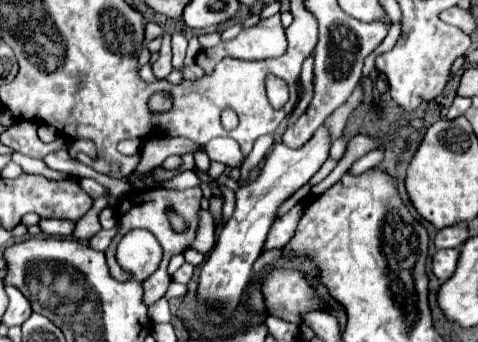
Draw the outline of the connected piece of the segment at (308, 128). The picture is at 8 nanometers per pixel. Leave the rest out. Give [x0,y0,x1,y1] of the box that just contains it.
[282,18,388,148]

